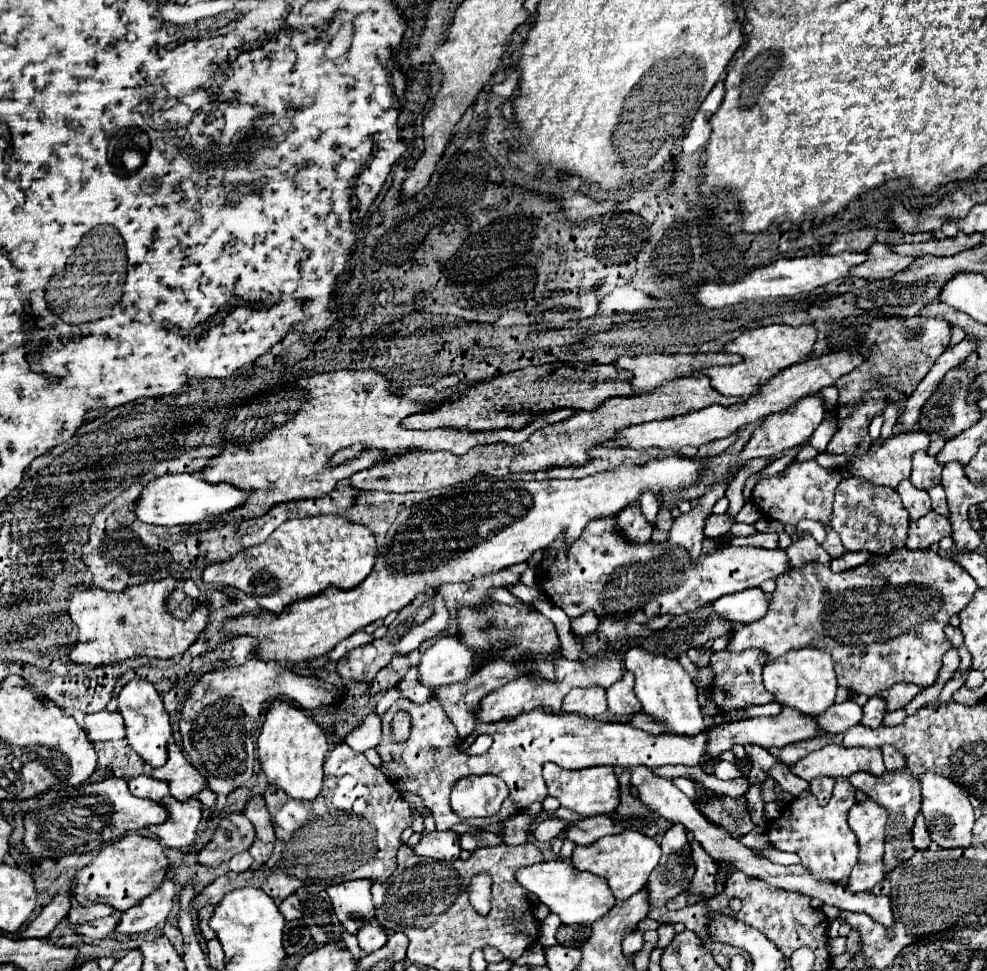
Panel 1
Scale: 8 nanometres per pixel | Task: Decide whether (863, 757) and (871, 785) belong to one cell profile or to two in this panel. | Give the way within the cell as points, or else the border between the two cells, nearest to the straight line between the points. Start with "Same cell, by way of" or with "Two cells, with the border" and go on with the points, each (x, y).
Two cells, with the border (847, 777), (858, 771), (867, 771), (869, 774), (874, 774), (875, 776), (882, 776), (886, 771)

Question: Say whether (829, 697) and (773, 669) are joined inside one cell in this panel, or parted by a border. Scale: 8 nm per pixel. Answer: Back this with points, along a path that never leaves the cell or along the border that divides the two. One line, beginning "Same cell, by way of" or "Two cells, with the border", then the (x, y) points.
Same cell, by way of (814, 686)

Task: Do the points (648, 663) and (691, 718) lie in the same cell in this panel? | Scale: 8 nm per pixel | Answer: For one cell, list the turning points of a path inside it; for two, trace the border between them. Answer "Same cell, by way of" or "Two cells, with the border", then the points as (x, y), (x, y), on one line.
Same cell, by way of (670, 698)

